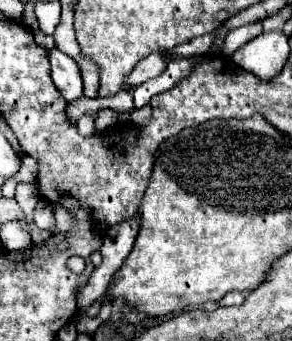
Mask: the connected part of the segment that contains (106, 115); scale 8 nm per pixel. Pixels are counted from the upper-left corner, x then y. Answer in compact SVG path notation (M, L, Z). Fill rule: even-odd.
M102 109L95 118L95 128L101 132L111 129L117 122L114 111Z

